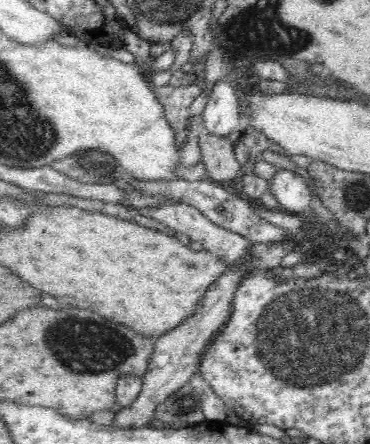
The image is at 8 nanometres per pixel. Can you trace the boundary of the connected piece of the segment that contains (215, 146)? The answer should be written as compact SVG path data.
M205 133L199 140L202 151L201 162L204 164L207 179L216 184L230 185L242 174L243 166L239 163L235 151L237 135L218 136Z

